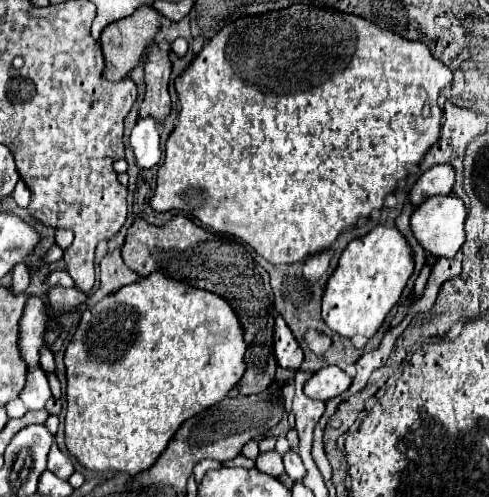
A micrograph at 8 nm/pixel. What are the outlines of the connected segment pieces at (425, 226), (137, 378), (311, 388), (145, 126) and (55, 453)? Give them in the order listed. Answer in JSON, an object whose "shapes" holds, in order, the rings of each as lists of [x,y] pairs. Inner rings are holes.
{"shapes":[[[[435,195],[431,199],[425,199],[415,213],[411,215],[411,229],[421,247],[437,257],[453,257],[461,245],[465,243],[465,219],[467,219],[467,207],[461,197],[457,195]]],[[[155,271],[131,285],[121,287],[119,291],[107,295],[105,299],[101,299],[95,305],[89,305],[83,315],[81,321],[77,325],[77,331],[65,351],[65,367],[67,367],[67,417],[65,417],[65,443],[71,455],[77,457],[77,461],[81,465],[85,465],[87,469],[95,469],[95,471],[105,471],[105,469],[113,469],[113,471],[127,471],[127,473],[141,473],[145,469],[149,469],[159,455],[165,451],[167,443],[171,441],[171,437],[175,435],[175,431],[181,427],[181,423],[205,409],[209,409],[211,405],[215,405],[217,401],[221,401],[243,377],[247,365],[245,365],[245,351],[247,351],[247,343],[243,339],[243,331],[241,331],[241,323],[237,319],[237,315],[233,313],[233,309],[229,307],[229,303],[225,299],[221,299],[219,295],[213,295],[211,291],[205,289],[189,287],[181,281],[169,279],[165,277],[161,271]]],[[[323,367],[321,371],[317,371],[307,383],[305,383],[305,395],[311,399],[319,399],[319,401],[329,401],[337,395],[341,395],[343,391],[347,391],[351,385],[351,377],[339,369],[339,367]]],[[[149,117],[143,121],[137,121],[137,125],[131,131],[129,145],[135,155],[135,163],[139,169],[151,169],[161,159],[159,149],[159,125]]],[[[56,442],[53,443],[49,451],[49,471],[53,471],[61,479],[69,479],[75,471],[70,457],[59,449]]]]}

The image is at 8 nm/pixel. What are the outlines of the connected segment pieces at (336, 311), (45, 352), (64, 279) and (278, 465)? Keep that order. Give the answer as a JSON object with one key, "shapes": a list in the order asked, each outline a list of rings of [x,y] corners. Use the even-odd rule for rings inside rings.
{"shapes":[[[[377,225],[365,237],[353,239],[343,251],[323,295],[323,319],[341,337],[363,335],[371,339],[393,305],[399,301],[413,273],[413,251],[397,227]]],[[[47,347],[41,349],[41,369],[45,373],[55,373],[55,359],[53,359],[53,353]]],[[[55,271],[55,273],[51,273],[45,283],[47,283],[49,287],[75,287],[75,285],[73,285],[73,279],[69,277],[67,271]]],[[[269,451],[269,453],[261,453],[255,459],[255,469],[261,473],[267,473],[271,477],[279,477],[283,473],[283,461],[281,455],[277,451]]]]}

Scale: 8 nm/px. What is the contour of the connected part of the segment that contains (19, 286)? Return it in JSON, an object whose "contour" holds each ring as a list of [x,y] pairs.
{"contour":[[[19,263],[13,269],[13,283],[9,289],[13,291],[13,295],[19,295],[19,293],[27,291],[27,285],[29,285],[29,269],[25,263]]]}

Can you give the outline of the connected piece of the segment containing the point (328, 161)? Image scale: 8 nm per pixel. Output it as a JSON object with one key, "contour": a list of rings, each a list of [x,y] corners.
{"contour":[[[291,5],[281,11],[239,19],[237,23],[223,27],[193,59],[187,71],[175,79],[175,91],[181,103],[179,125],[173,129],[165,143],[165,161],[159,167],[151,207],[159,213],[185,209],[215,233],[235,235],[237,239],[245,241],[273,265],[297,263],[309,255],[321,253],[337,239],[341,231],[353,227],[361,217],[369,217],[373,209],[381,209],[385,195],[393,193],[397,181],[407,175],[407,165],[419,163],[423,155],[437,143],[437,139],[441,137],[443,117],[439,91],[451,81],[451,69],[437,61],[427,45],[407,41],[401,35],[381,29],[357,15],[327,7]]]}

